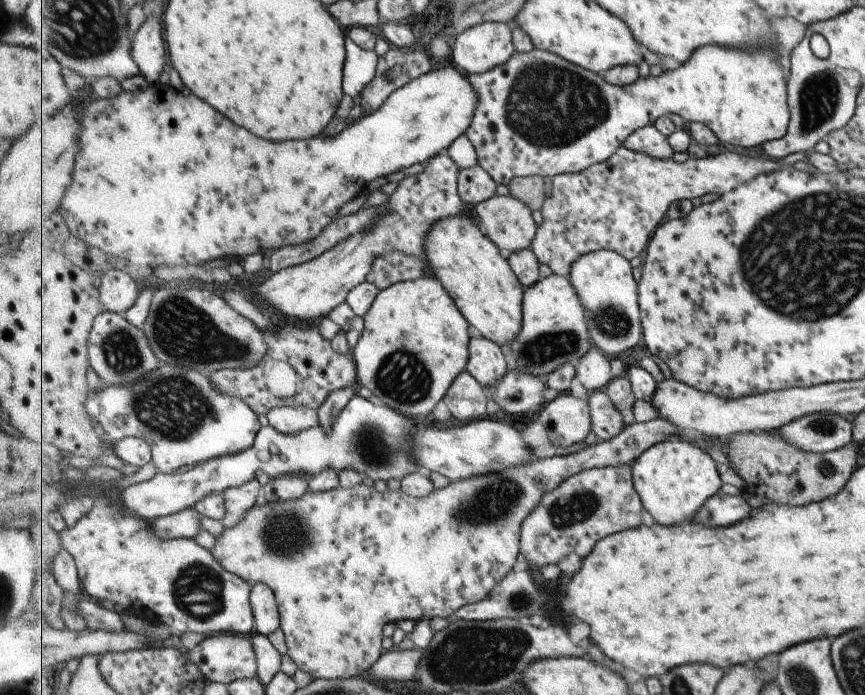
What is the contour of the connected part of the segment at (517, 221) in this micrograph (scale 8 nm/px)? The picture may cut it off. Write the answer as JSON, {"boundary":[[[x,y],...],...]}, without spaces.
{"boundary":[[[495,195],[489,200],[480,202],[475,206],[476,212],[481,221],[483,232],[491,237],[491,240],[501,250],[509,250],[509,252],[517,252],[523,249],[531,248],[535,240],[539,224],[533,216],[532,208],[519,200],[513,195]]]}

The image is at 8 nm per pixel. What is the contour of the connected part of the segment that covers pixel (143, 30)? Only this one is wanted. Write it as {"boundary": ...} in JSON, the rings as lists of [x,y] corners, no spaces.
{"boundary":[[[151,14],[150,17],[146,18],[133,39],[133,58],[140,66],[141,76],[151,85],[159,83],[159,76],[163,74],[163,71],[167,71],[170,66],[166,36],[163,36],[164,28],[155,16],[157,14]]]}

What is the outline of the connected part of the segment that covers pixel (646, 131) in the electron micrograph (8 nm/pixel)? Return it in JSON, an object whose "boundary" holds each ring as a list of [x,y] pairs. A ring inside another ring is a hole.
{"boundary":[[[655,125],[636,130],[624,145],[635,152],[645,153],[658,159],[673,158],[674,148],[670,137],[665,136]]]}

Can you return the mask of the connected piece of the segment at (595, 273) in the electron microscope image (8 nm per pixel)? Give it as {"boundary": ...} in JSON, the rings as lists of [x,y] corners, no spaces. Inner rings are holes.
{"boundary":[[[611,249],[587,253],[578,258],[568,278],[585,304],[591,340],[605,354],[621,354],[644,339],[639,287],[629,259]]]}

